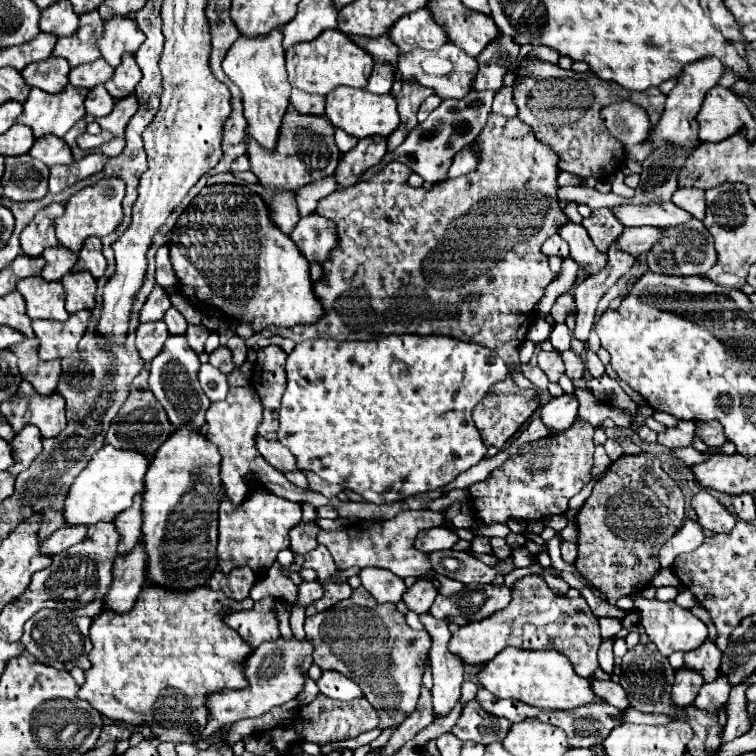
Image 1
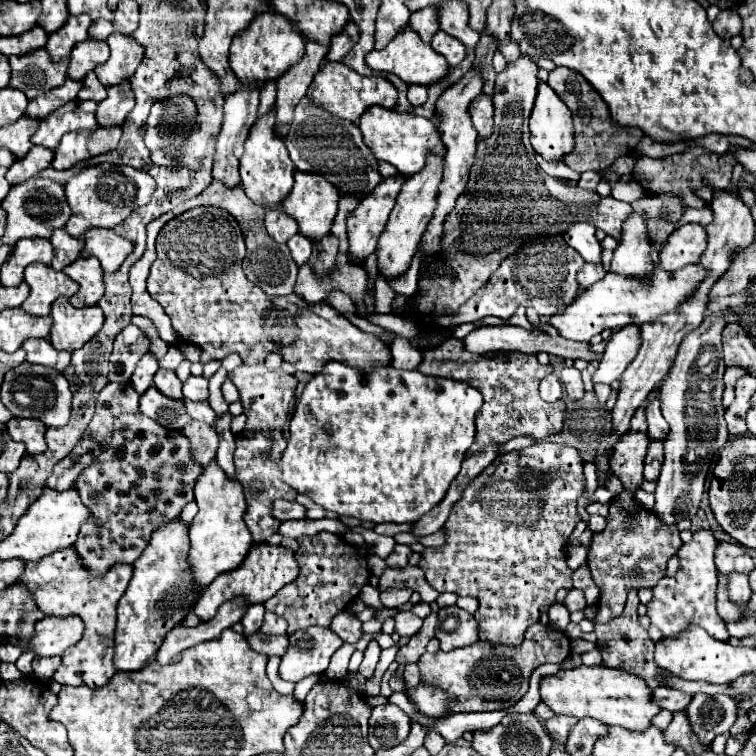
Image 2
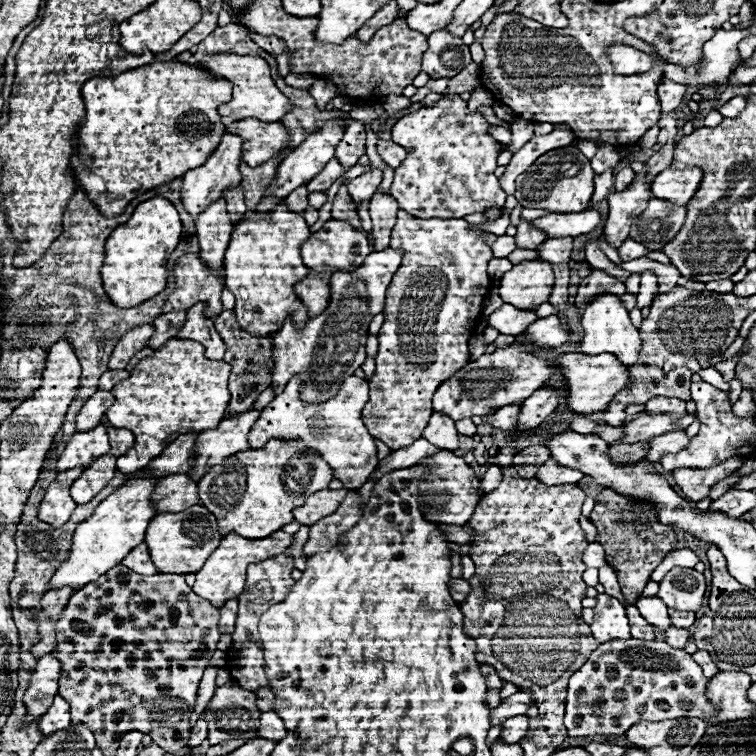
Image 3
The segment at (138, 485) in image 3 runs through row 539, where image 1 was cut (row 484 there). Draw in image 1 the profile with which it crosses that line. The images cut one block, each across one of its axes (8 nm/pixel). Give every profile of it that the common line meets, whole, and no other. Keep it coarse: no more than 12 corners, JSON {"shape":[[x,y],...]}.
{"shape":[[106,444],[70,486],[68,524],[114,520],[150,460]]}

